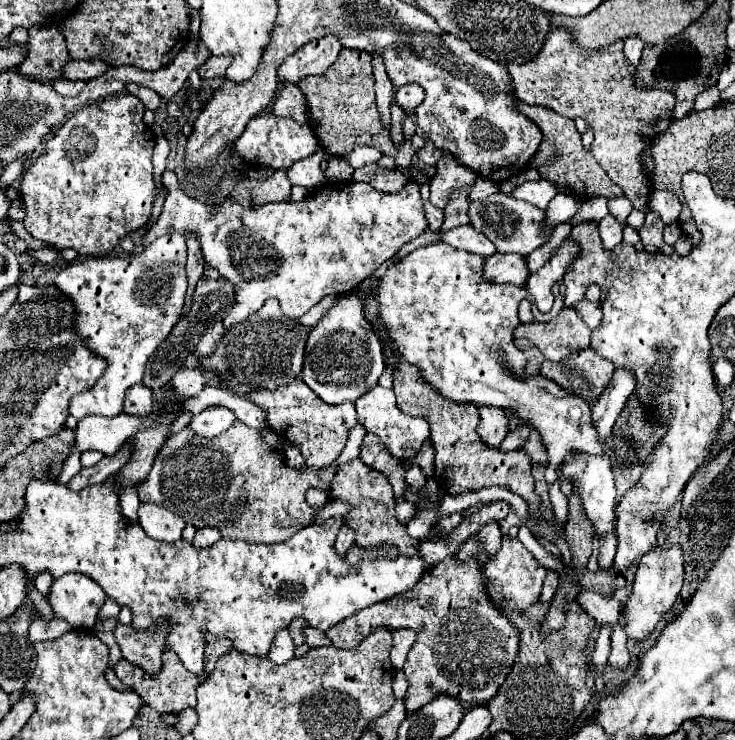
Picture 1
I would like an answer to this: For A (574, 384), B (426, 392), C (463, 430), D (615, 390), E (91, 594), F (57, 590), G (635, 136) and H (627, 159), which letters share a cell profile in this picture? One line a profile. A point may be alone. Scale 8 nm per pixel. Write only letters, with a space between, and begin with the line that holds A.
A
B C
D
E F
G H

